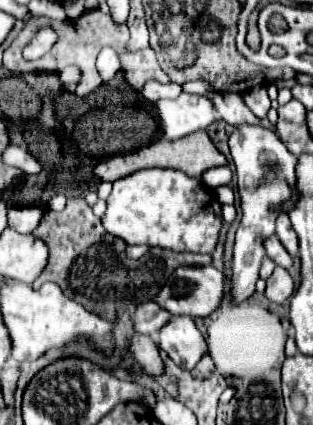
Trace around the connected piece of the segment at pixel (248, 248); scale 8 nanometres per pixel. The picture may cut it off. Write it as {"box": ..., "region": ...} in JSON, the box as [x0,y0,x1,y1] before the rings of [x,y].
{"box":[230,124,296,302],"region":[[[242,124],[230,136],[230,152],[236,164],[238,176],[238,190],[242,198],[242,222],[236,230],[236,244],[234,244],[234,260],[232,260],[232,298],[234,302],[244,302],[256,290],[256,280],[260,272],[260,264],[266,256],[262,246],[264,238],[274,234],[276,216],[282,210],[290,210],[296,192],[296,156],[288,152],[288,148],[280,142],[278,134],[266,130],[262,126]]]}

